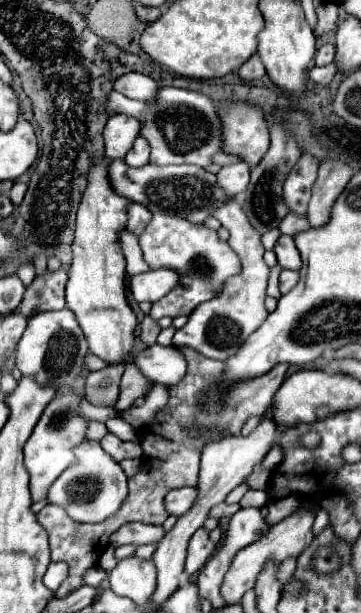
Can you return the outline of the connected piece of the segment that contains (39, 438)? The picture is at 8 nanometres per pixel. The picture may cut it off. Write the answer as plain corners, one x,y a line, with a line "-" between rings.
66,390
60,396
56,396
42,412
32,436
26,442
24,448
24,466
30,474
30,494
32,502
44,500
48,494
48,488
52,482
76,462
74,448
86,440
88,420
78,414
78,406
82,404
82,396
76,390

